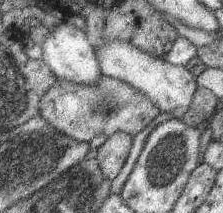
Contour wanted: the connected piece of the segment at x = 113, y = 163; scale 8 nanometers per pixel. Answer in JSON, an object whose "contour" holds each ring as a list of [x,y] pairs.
{"contour":[[[118,132],[108,136],[105,143],[98,148],[96,159],[99,160],[101,172],[107,180],[114,180],[121,172],[132,142],[133,137],[130,134]]]}

